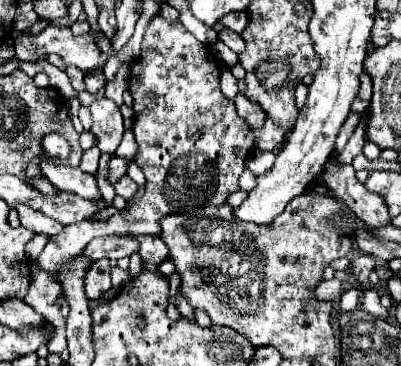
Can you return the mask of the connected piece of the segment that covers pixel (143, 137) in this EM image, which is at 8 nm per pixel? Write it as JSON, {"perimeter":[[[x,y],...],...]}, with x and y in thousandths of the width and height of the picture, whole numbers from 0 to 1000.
{"perimeter":[[[387,44],[362,87],[352,120],[352,153],[342,169],[327,175],[327,213],[322,246],[332,257],[332,366],[347,393],[337,443],[352,454],[367,486],[367,519],[357,541],[347,541],[322,574],[292,579],[267,601],[252,607],[197,607],[162,617],[152,639],[132,645],[107,689],[97,694],[92,716],[107,743],[122,749],[132,770],[147,770],[147,743],[177,721],[177,705],[197,699],[207,672],[247,645],[272,639],[397,639],[401,617],[397,601],[411,585],[431,579],[471,579],[496,563],[551,563],[561,557],[566,536],[596,519],[596,481],[611,464],[611,443],[621,415],[636,404],[631,355],[596,322],[586,284],[566,273],[546,240],[546,175],[531,137],[496,115],[476,87],[466,87],[451,66],[421,66],[401,44]]]}

